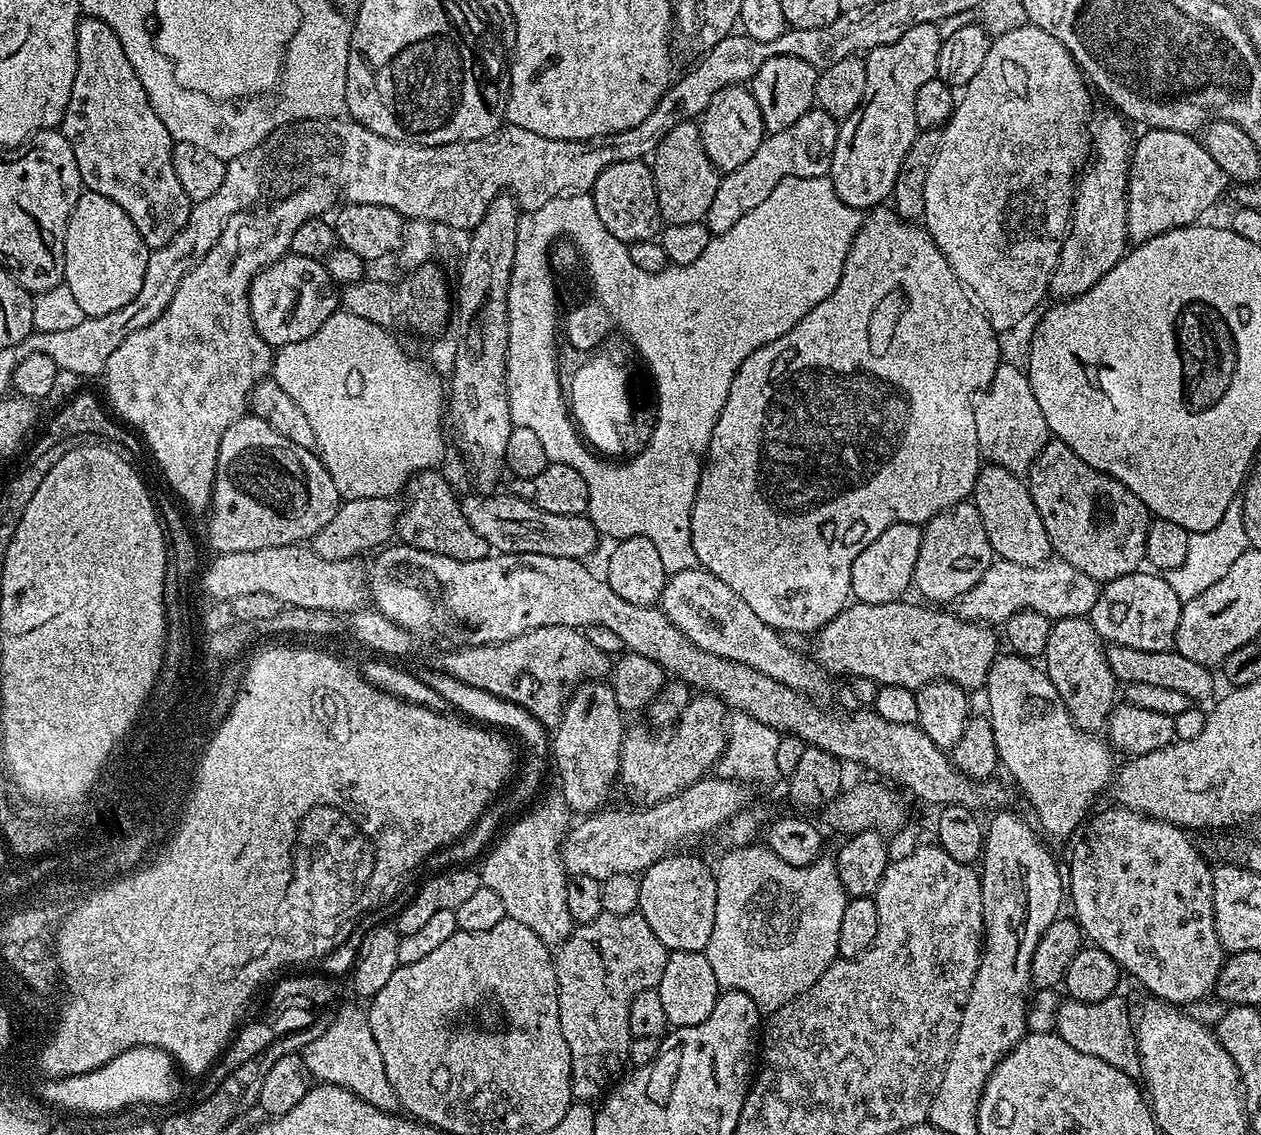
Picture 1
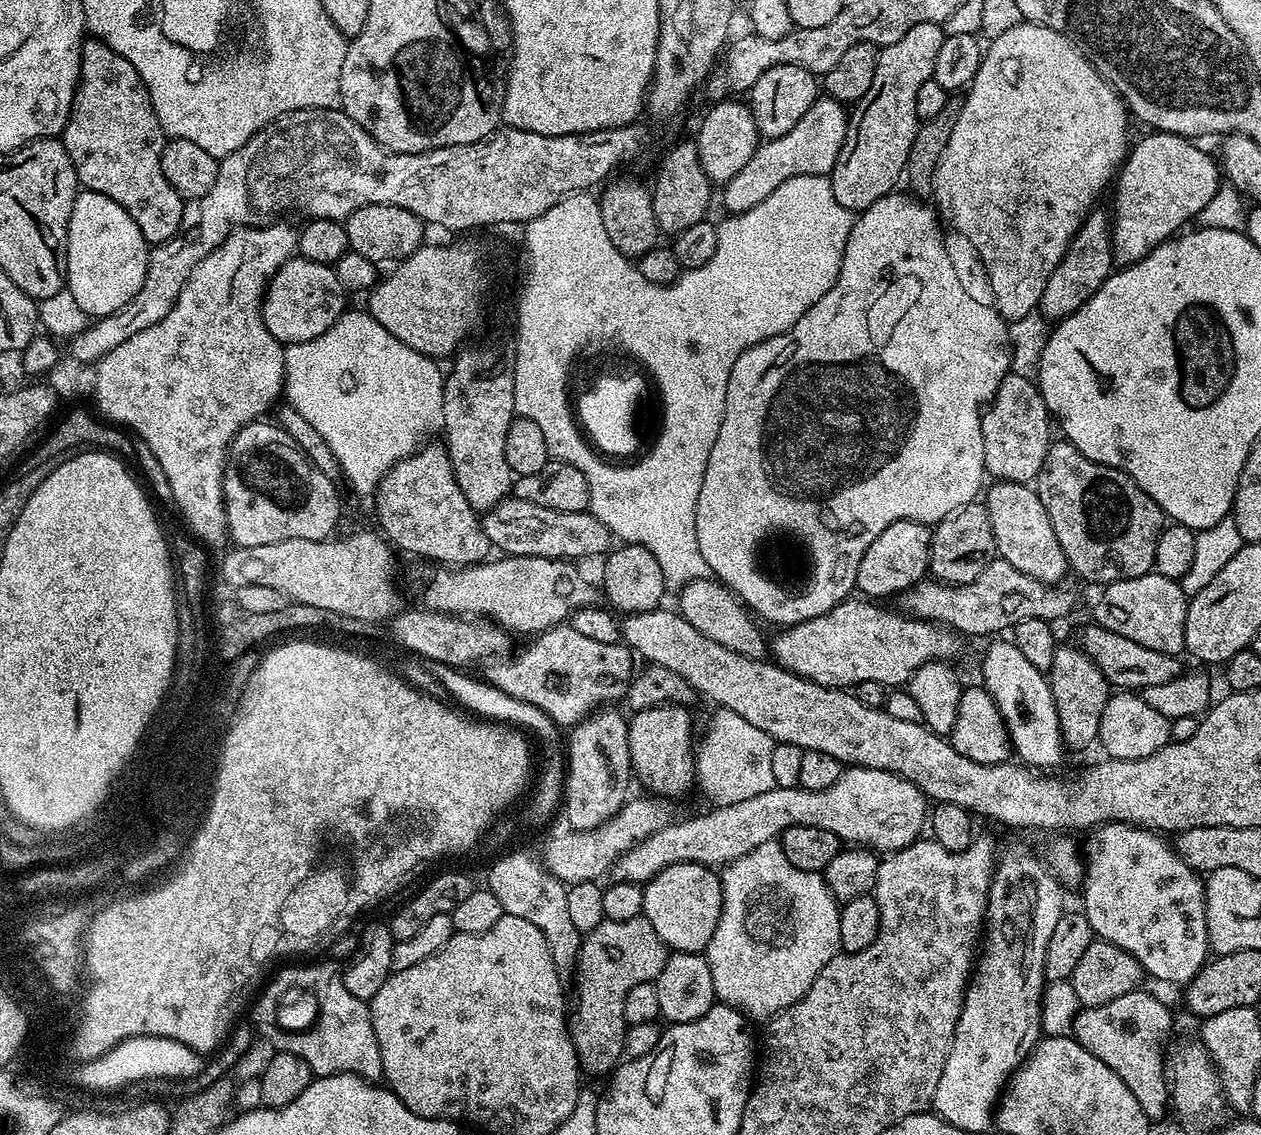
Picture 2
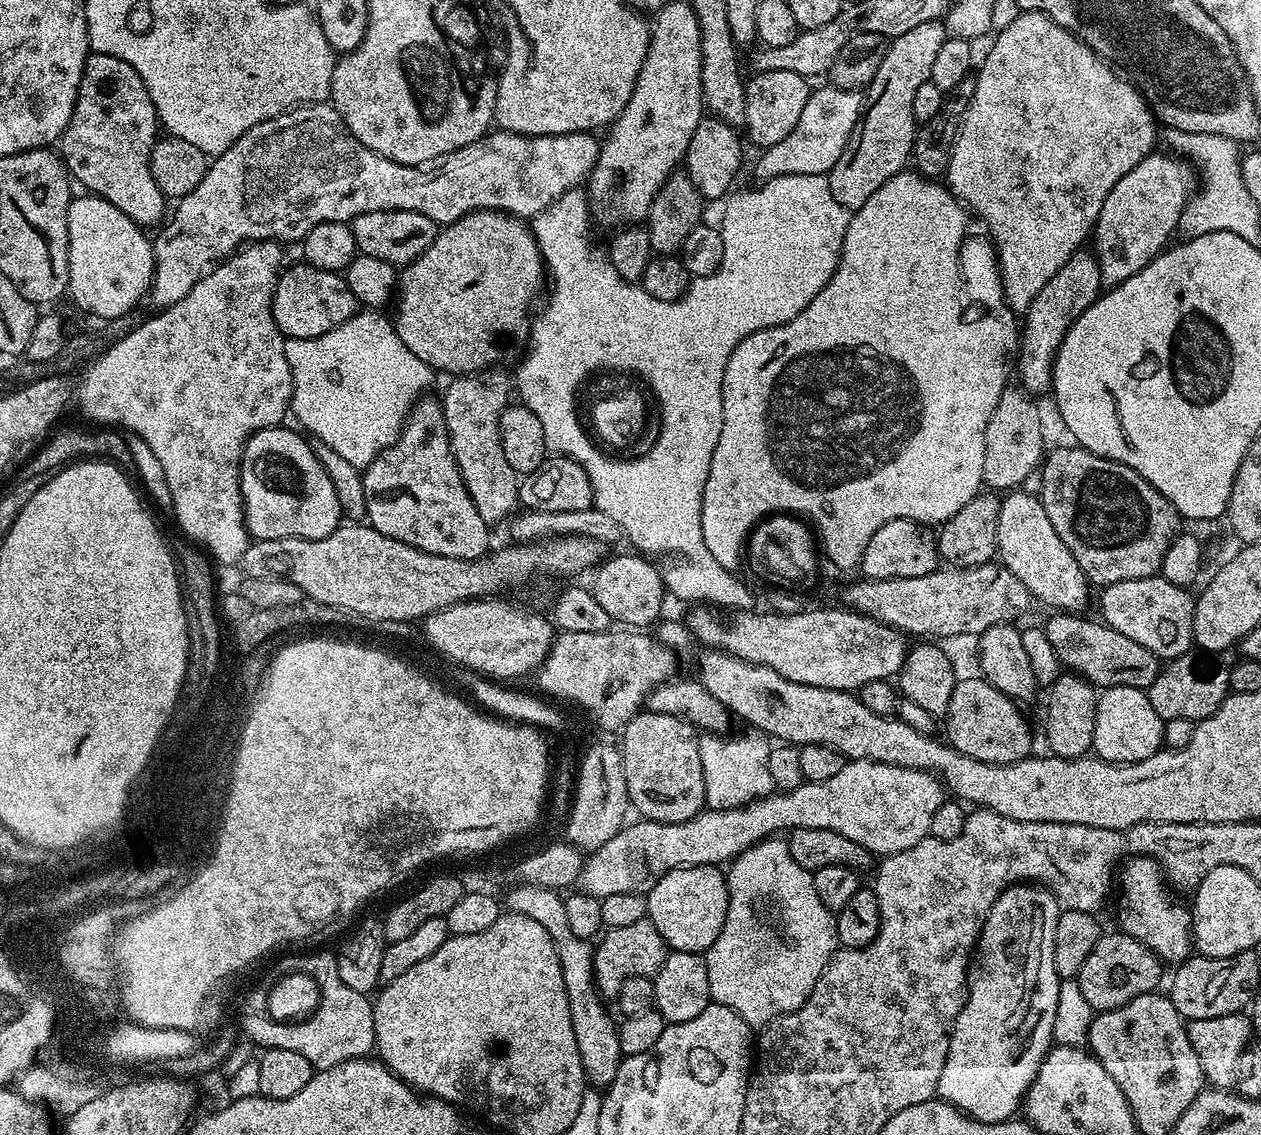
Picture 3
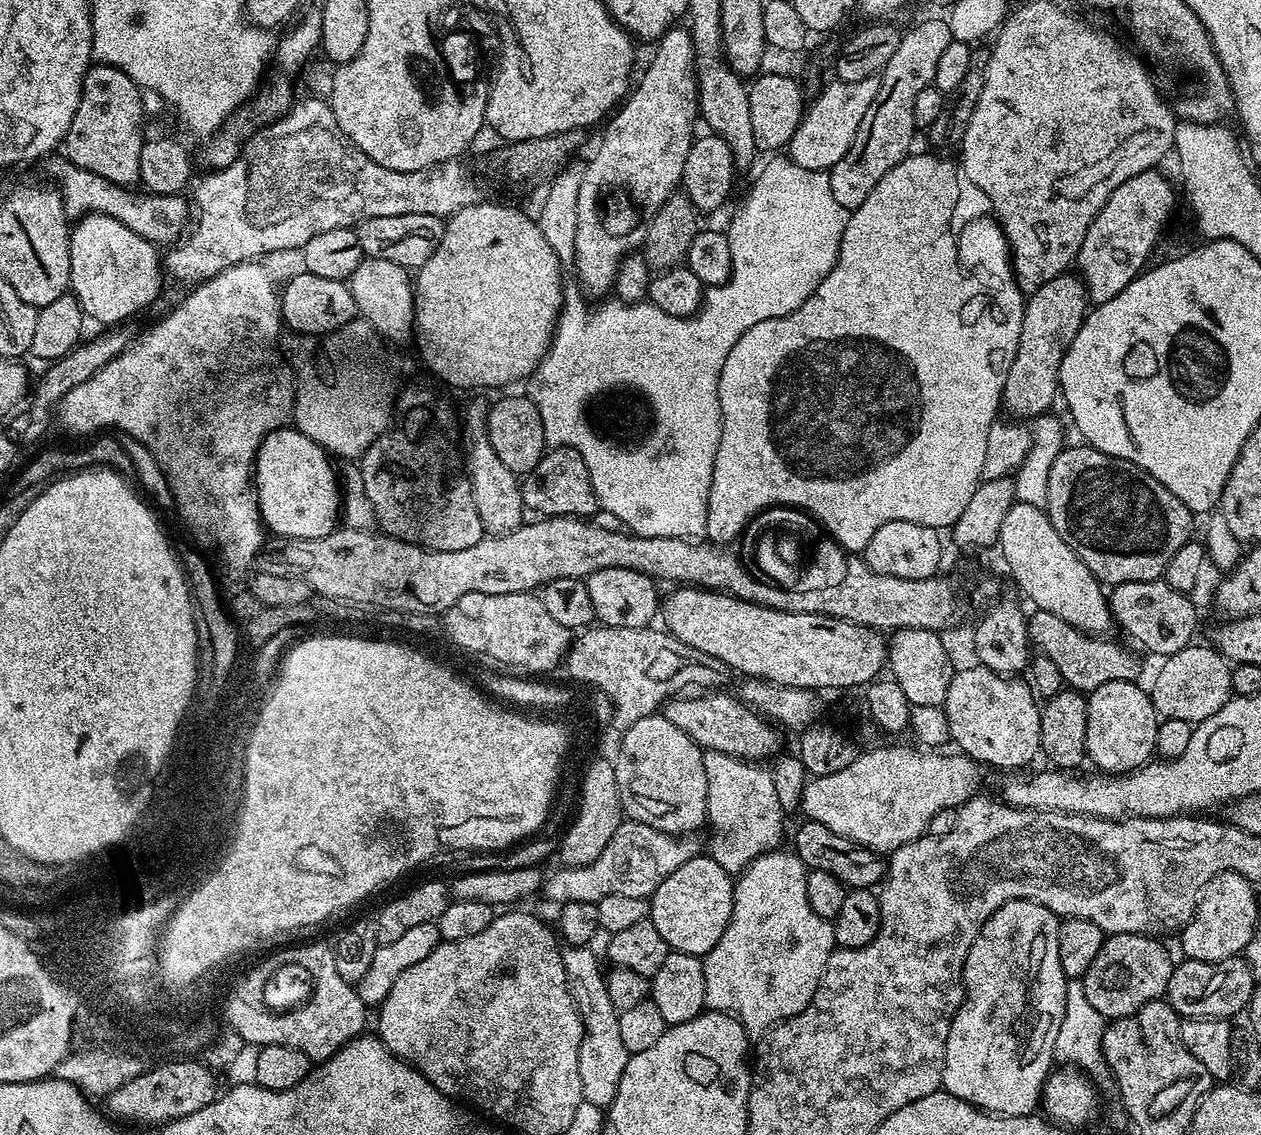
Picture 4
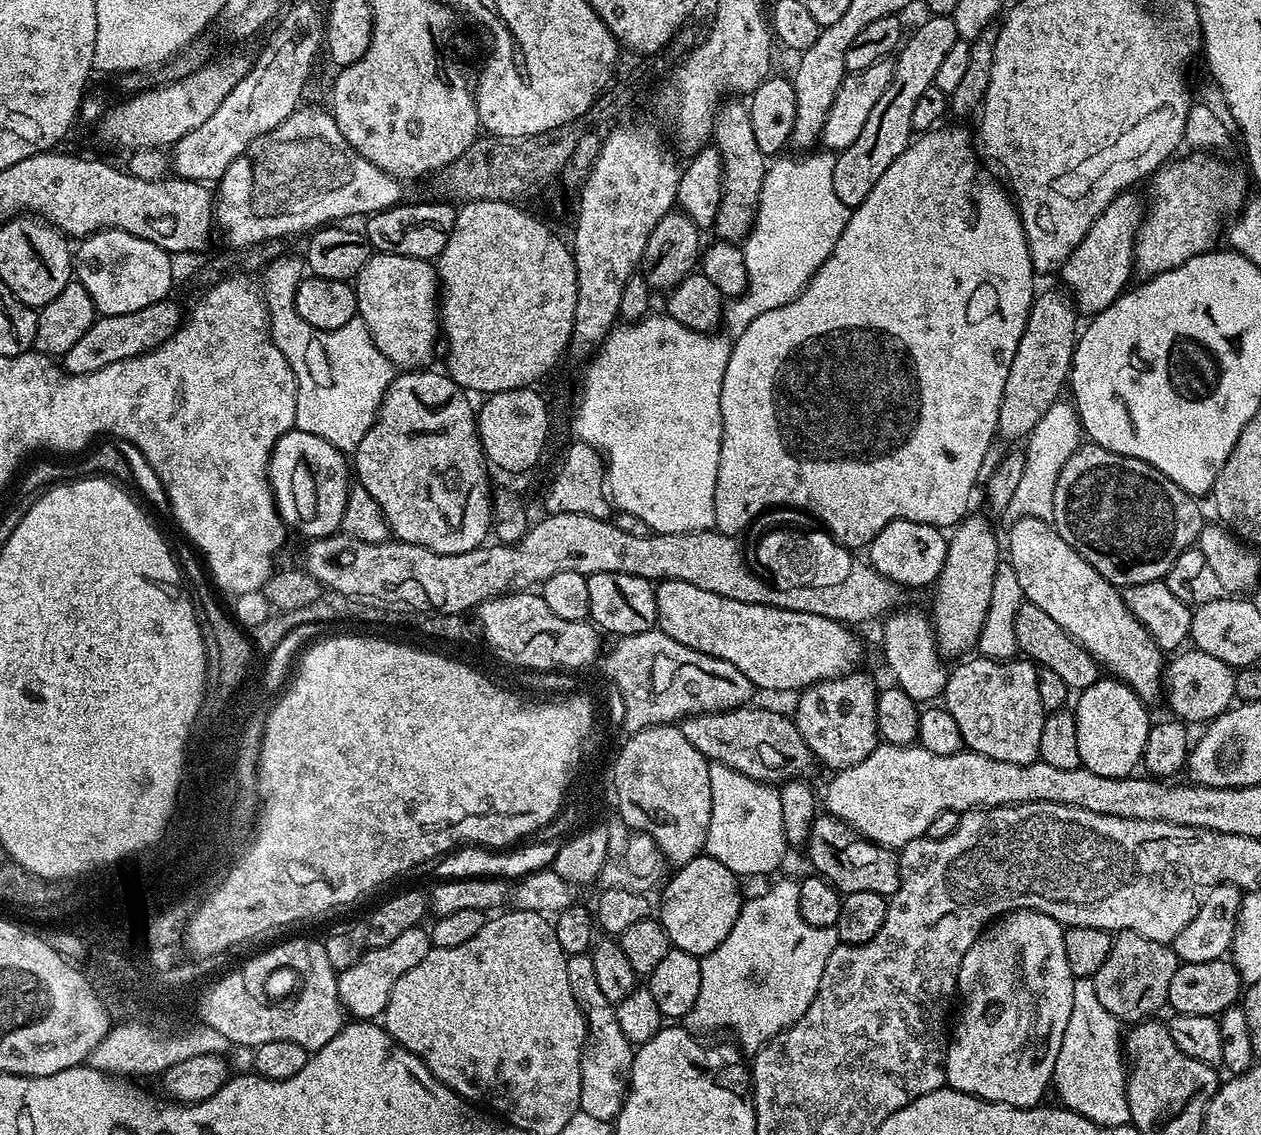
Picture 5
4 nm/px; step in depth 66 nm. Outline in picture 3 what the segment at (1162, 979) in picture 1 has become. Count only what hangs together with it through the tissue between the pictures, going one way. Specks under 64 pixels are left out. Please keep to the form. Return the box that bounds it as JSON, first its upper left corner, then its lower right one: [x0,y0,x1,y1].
[1116,856,1193,966]

